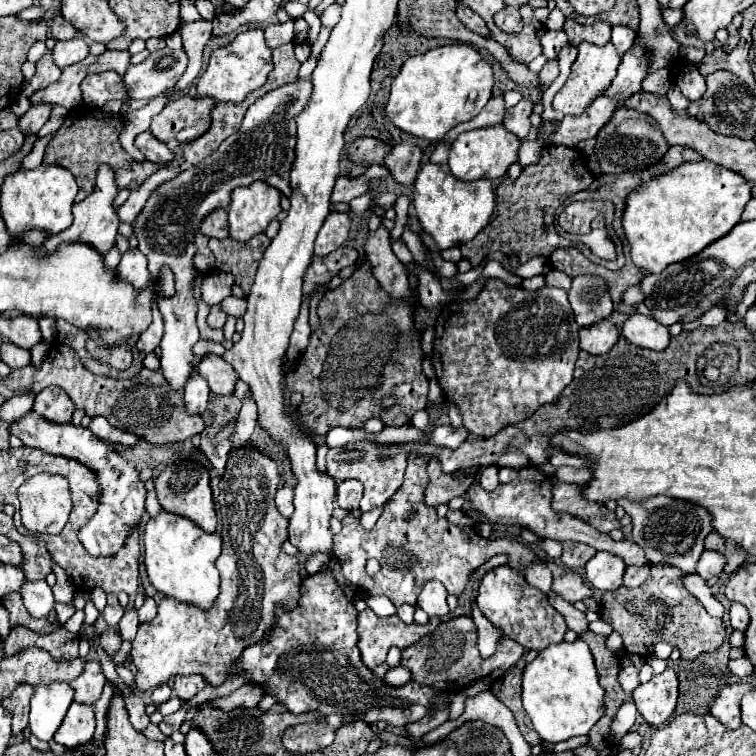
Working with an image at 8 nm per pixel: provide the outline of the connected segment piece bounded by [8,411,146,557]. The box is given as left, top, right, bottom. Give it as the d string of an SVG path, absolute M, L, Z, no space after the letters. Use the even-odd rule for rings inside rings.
M28 411L24 417L12 421L8 431L10 431L10 435L20 437L22 443L28 447L36 447L36 449L42 449L52 455L70 457L70 459L76 459L76 461L88 465L90 469L96 469L98 481L102 487L100 507L98 507L96 515L80 529L78 539L90 555L100 557L100 555L118 553L130 533L130 527L136 521L140 521L140 517L144 515L146 489L138 477L138 469L134 469L134 465L130 465L130 463L126 465L126 461L116 455L116 449L110 443L100 441L96 435L88 433L88 429L74 427L72 423L52 425L50 421L44 421L44 417L36 415L34 411Z

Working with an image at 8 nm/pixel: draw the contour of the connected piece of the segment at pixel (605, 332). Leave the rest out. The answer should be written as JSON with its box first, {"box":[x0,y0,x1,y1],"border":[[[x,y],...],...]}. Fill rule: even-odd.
{"box":[578,319,620,355],"border":[[[604,319],[604,321],[598,321],[596,325],[582,327],[578,331],[578,335],[580,335],[580,349],[584,349],[592,355],[602,355],[608,349],[612,349],[612,345],[620,337],[620,331],[616,329],[614,323]]]}

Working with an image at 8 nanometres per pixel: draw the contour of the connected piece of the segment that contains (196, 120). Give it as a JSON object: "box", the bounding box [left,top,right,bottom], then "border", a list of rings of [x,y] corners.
{"box":[150,95,214,143],"border":[[[182,95],[178,99],[172,99],[158,115],[152,117],[150,133],[162,143],[168,143],[172,139],[180,143],[192,141],[208,129],[208,113],[212,111],[212,105],[214,103],[208,97],[192,99],[188,95]]]}

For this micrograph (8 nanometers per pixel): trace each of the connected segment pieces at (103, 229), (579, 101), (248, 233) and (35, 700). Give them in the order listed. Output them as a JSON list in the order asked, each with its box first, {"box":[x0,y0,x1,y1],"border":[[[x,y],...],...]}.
[{"box":[44,165,118,255],"border":[[[100,165],[98,167],[98,175],[96,175],[96,187],[94,191],[80,203],[74,205],[72,213],[74,213],[74,223],[64,229],[62,233],[56,233],[52,237],[48,237],[48,241],[44,243],[44,251],[50,253],[56,249],[56,245],[60,245],[62,241],[84,241],[90,243],[92,247],[96,247],[102,255],[114,245],[116,233],[118,233],[118,209],[114,207],[114,199],[118,195],[118,185],[116,185],[116,173],[112,173],[114,169],[110,169],[110,165]]]},{"box":[552,43,622,115],"border":[[[580,43],[578,45],[578,57],[572,65],[572,71],[570,71],[570,77],[566,81],[566,85],[554,95],[554,101],[552,101],[552,109],[558,113],[558,115],[580,115],[586,111],[586,107],[602,93],[610,87],[612,79],[616,77],[616,69],[620,65],[622,57],[620,53],[616,53],[614,45],[612,43],[606,43],[602,47],[598,45],[592,45],[592,43]]]},{"box":[228,181,280,243],"border":[[[256,181],[232,191],[232,203],[228,207],[228,231],[230,239],[246,243],[254,235],[264,233],[268,223],[280,213],[278,189]]]},{"box":[30,683,74,741],"border":[[[52,683],[38,687],[30,703],[30,733],[40,741],[50,741],[74,699],[68,683]]]}]

